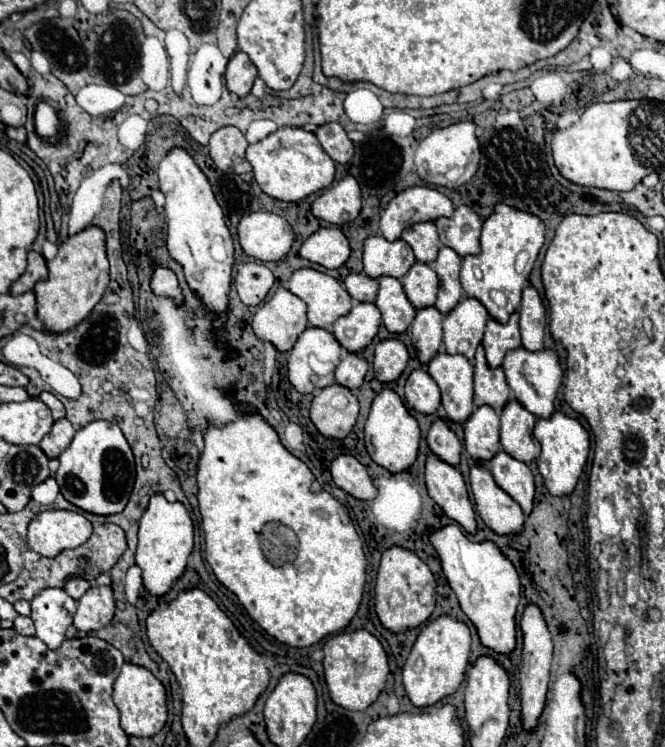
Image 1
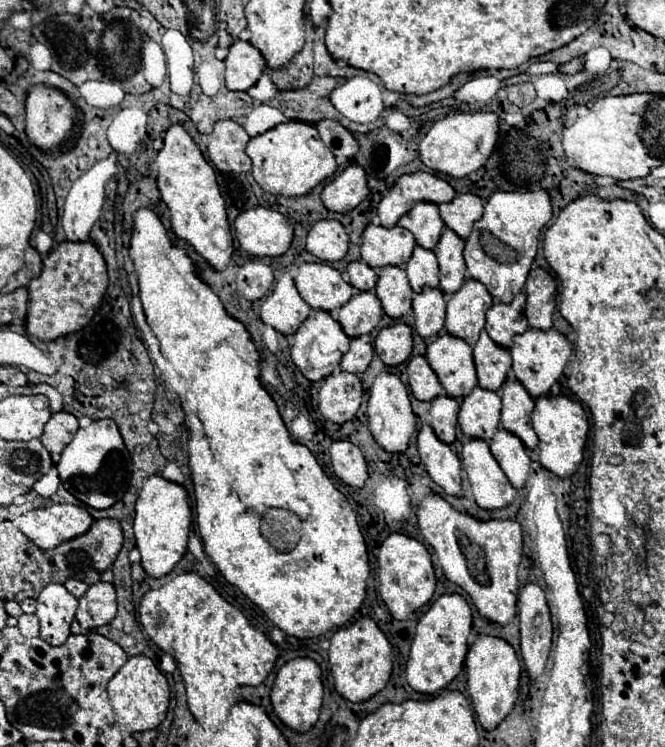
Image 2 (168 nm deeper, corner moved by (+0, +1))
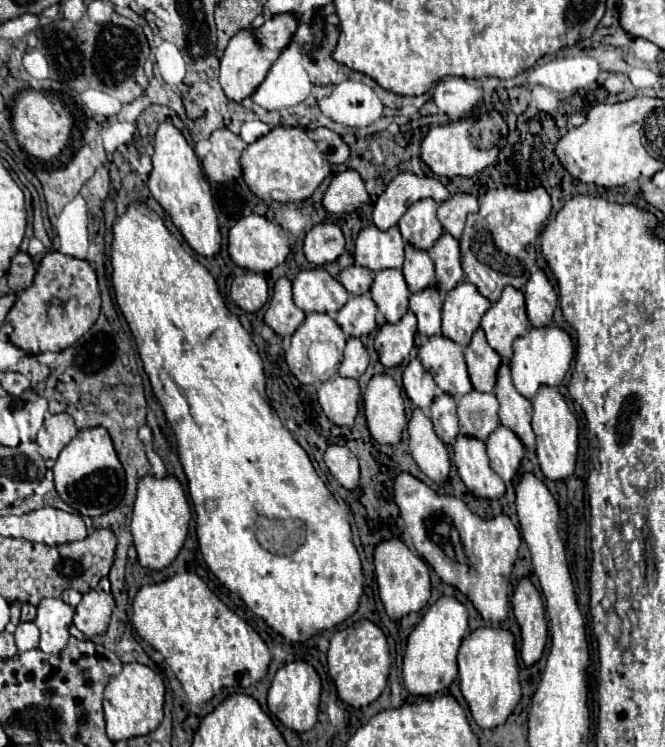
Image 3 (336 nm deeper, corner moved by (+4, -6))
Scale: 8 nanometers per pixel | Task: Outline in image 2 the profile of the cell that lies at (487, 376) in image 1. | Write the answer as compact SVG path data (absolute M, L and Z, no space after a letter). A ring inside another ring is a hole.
M481 332L477 344L473 346L475 368L477 368L477 386L483 390L499 392L511 376L511 356L505 348L497 346L489 340L485 332Z

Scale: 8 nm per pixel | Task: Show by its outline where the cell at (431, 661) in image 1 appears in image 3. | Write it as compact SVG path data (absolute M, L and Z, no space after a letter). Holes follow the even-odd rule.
M455 597L437 599L407 639L403 657L403 681L413 695L435 695L447 689L457 677L457 651L467 633L467 609Z

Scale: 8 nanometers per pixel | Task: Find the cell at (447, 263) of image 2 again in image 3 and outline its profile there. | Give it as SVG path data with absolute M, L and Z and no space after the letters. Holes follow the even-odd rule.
M443 233L435 245L429 249L429 257L435 263L435 273L437 273L437 287L441 291L449 291L457 287L461 281L465 281L463 269L461 269L461 255L459 255L459 241Z

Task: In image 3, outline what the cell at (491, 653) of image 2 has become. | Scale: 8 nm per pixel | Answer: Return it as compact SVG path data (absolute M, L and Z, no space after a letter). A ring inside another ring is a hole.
M479 627L471 631L461 643L461 649L457 653L457 663L461 693L471 709L475 723L483 729L493 729L497 725L503 725L521 699L513 633L495 627Z

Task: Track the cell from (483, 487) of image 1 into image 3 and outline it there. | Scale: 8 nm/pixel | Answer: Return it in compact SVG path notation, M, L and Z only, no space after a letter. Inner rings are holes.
M459 433L453 443L453 453L459 477L463 479L467 489L473 491L473 495L497 499L505 493L505 483L489 467L489 457L481 439L465 437Z

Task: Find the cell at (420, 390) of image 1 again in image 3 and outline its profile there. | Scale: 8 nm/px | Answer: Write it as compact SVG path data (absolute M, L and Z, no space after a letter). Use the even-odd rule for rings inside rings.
M411 359L409 365L405 367L403 387L409 399L415 403L415 407L421 407L421 409L427 409L433 403L433 397L437 393L437 385L431 373L421 365L419 359Z

